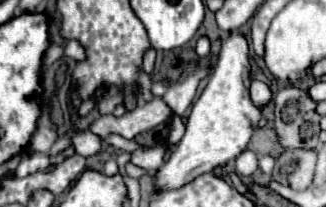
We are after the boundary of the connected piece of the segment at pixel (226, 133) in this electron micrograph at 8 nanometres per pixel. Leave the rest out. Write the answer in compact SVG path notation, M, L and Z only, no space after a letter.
M231 32L219 50L215 72L207 82L203 94L193 104L193 110L187 118L187 130L177 150L171 154L169 162L165 162L157 170L155 184L161 188L181 188L185 182L211 172L217 166L227 164L229 160L237 158L245 148L247 142L261 118L261 112L253 106L249 98L249 84L251 84L251 62L249 62L249 42L241 32Z

